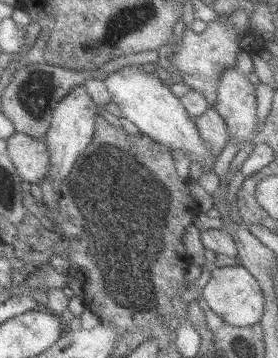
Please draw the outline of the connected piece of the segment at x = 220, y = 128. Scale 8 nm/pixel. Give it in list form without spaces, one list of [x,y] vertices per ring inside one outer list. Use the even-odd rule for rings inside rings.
[[[208,107],[195,118],[200,138],[206,148],[216,157],[222,152],[229,140],[229,132],[224,119],[216,112],[215,107]]]

